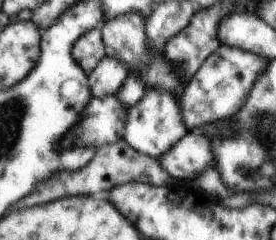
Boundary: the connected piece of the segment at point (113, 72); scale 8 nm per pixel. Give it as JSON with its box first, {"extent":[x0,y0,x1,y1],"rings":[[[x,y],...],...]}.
{"extent":[89,57,129,97],"rings":[[[104,57],[103,61],[89,73],[92,97],[118,95],[129,73],[128,67],[122,61],[115,57]]]}

